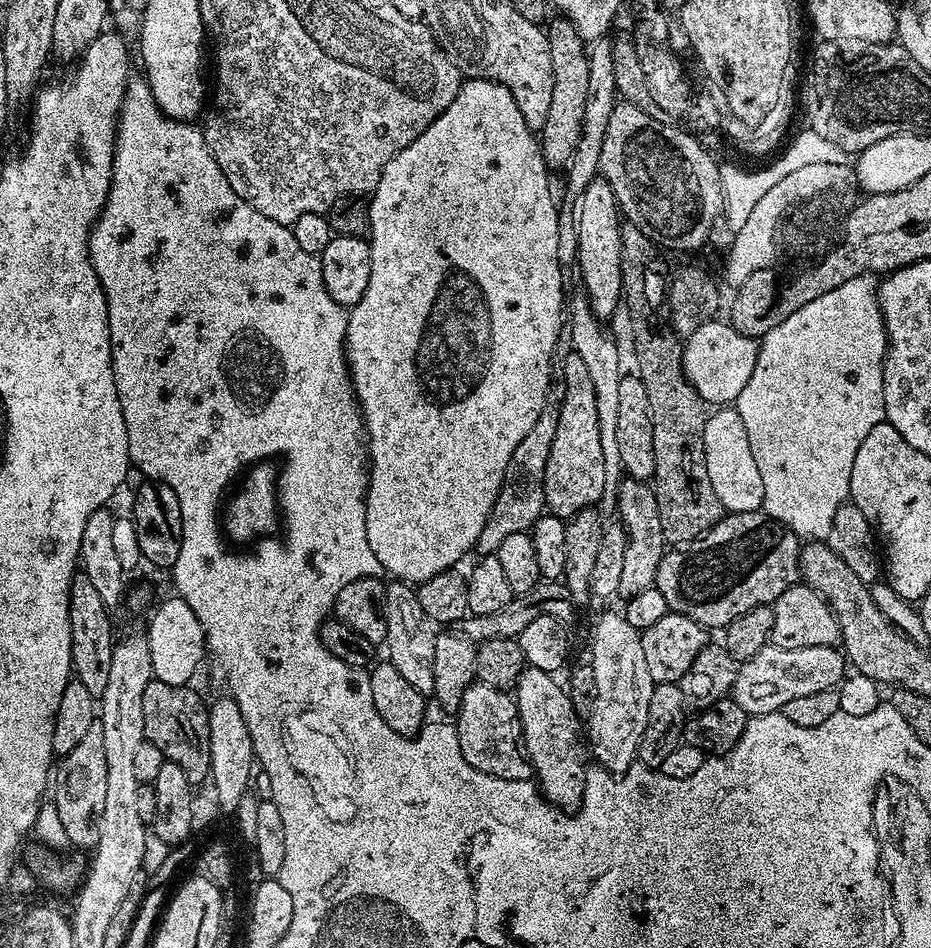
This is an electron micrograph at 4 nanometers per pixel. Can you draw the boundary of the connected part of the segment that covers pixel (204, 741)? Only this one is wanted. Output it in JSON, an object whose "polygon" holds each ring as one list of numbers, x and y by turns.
{"polygon":[[155,678,143,691,142,722,147,743,158,746,165,760,178,762,178,767,190,778,193,786,209,779,211,770,209,705,192,689,192,686,170,686]]}

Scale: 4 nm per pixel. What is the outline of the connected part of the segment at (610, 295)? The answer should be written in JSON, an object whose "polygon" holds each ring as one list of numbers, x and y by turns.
{"polygon":[[597,178,589,182,578,196,580,213,576,219,578,230,578,250,576,259,578,269,584,275,582,291,588,297,590,306,599,320,607,321,608,316,616,312,616,307,621,307,624,294,624,279,622,278,622,213,620,202,617,200,610,182]]}

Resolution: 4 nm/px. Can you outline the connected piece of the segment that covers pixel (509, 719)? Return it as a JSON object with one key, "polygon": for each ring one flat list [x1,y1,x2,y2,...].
{"polygon":[[473,682,462,694,460,709,454,713,454,723,458,734,458,746,462,746,462,758,466,758,466,762,470,762,474,770,482,774,490,774,494,778,506,778,507,780,526,780,533,775,528,757,522,751,522,733,516,701,507,691]]}

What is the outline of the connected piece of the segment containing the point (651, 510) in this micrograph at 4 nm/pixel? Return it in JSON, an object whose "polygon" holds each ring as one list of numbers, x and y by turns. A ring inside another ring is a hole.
{"polygon":[[621,479,616,512,623,523,624,531,628,533,626,550,622,554,622,575,618,578,618,593,621,597,631,598,634,594,642,594,642,590,655,585,658,566,666,551,655,487,642,480]]}

